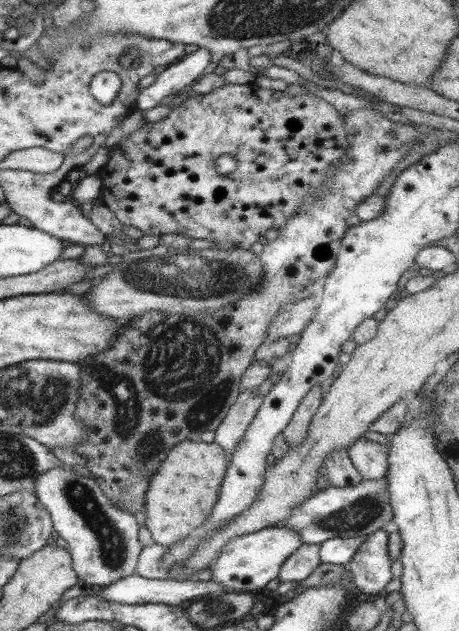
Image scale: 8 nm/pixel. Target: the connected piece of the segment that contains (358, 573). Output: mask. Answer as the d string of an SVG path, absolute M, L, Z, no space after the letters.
M381 529L367 536L347 565L352 572L350 581L360 590L359 597L380 599L384 595L385 586L394 577L388 554L389 531Z

